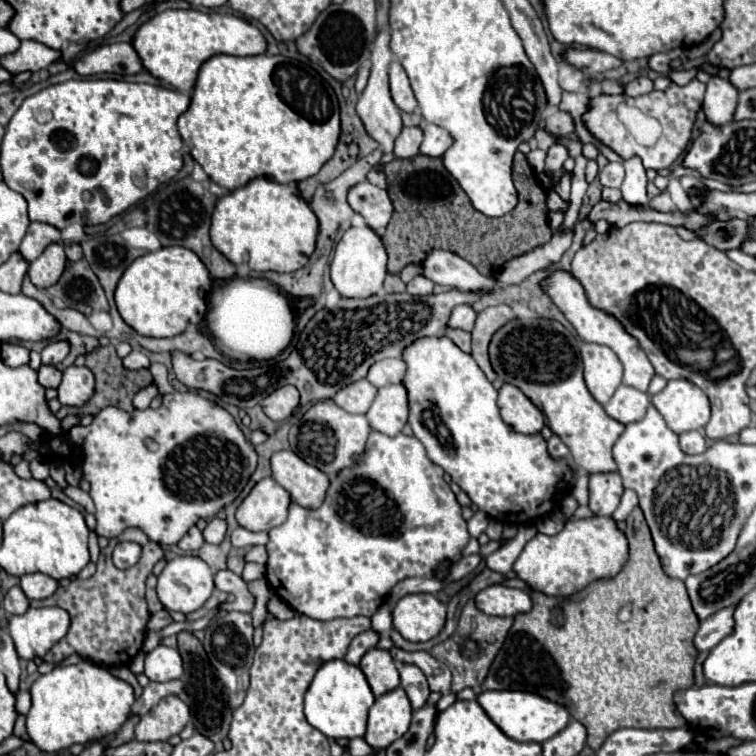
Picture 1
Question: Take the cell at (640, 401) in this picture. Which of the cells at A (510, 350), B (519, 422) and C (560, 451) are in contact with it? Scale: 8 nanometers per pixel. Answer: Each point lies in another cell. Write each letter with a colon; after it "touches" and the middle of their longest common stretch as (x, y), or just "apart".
A: touches (611, 417)
B: apart
C: apart

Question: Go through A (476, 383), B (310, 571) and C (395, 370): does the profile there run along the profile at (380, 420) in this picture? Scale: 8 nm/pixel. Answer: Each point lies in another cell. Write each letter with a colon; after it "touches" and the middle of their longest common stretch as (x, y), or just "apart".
A: touches (407, 403)
B: touches (388, 434)
C: touches (389, 384)

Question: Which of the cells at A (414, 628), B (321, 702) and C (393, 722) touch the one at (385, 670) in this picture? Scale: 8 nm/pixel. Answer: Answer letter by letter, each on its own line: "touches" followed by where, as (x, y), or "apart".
A: apart
B: touches (367, 681)
C: touches (387, 691)

